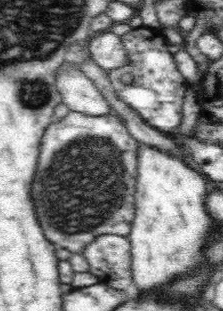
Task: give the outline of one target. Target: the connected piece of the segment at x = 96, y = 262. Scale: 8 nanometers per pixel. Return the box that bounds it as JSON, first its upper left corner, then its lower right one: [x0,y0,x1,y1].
[79,235,133,291]

